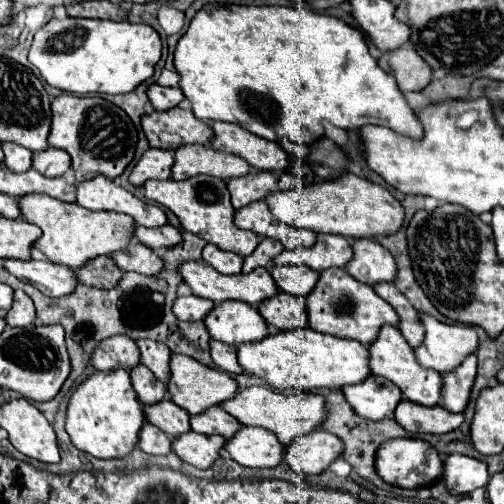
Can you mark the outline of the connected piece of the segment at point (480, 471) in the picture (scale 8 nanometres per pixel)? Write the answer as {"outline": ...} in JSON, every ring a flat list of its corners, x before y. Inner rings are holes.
{"outline":[[450,454,444,460,442,480,452,494,470,494,476,488,488,484,488,464,464,454]]}

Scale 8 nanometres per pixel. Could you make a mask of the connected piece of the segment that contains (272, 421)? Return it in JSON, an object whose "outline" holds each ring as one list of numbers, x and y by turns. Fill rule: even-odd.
{"outline":[[264,386,244,388,238,392,238,396,234,396,234,400,226,400,226,404,220,406,226,412,230,412,234,418,238,418,244,426,260,426,272,430,284,446,290,446,300,436,320,428,326,420,326,410,328,410,326,398,322,394,314,394,314,392,282,394]]}

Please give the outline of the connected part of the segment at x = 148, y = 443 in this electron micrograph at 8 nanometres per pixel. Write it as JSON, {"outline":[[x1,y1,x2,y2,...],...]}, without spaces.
{"outline":[[146,424,142,426,138,448,146,454,168,454,172,452,172,438,166,436,166,432,162,432,160,428]]}

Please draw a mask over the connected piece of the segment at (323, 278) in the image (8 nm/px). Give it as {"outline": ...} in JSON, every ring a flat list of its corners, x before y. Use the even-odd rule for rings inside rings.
{"outline":[[328,268,320,274,318,284,306,296,306,308,308,308,308,326,312,330,334,334,340,338,352,338,366,346,374,340,382,324,398,326,398,314,394,312,394,308,386,300,382,300,372,290,372,286,354,280,342,268]]}

